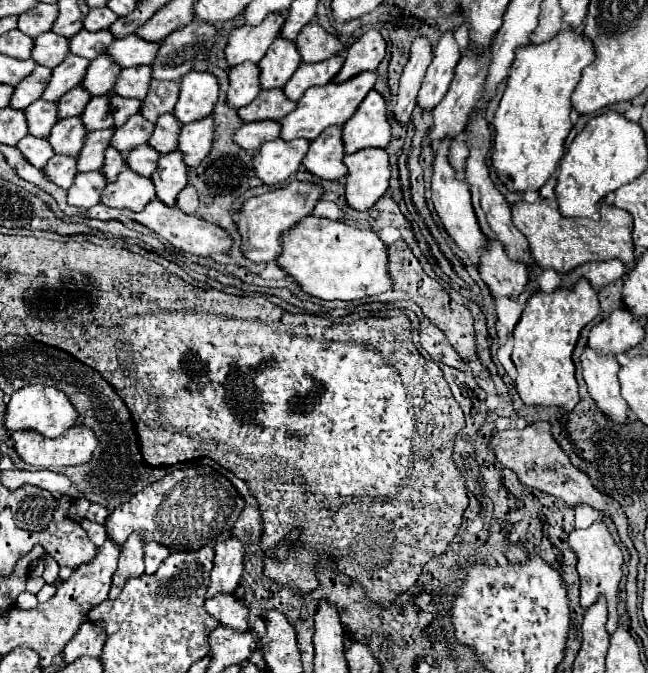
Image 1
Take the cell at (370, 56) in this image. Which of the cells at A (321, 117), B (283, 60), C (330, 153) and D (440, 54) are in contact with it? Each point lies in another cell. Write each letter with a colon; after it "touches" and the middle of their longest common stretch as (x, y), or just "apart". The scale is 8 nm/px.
A: touches (353, 76)
B: apart
C: apart
D: apart

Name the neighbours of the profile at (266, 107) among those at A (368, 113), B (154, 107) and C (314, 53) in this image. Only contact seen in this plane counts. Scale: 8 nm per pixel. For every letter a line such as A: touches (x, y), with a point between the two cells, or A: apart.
A: apart
B: apart
C: apart

